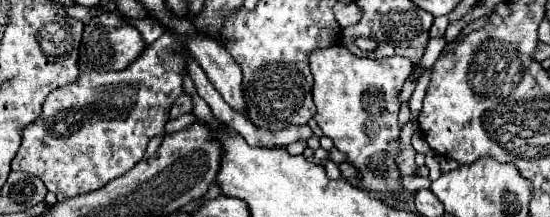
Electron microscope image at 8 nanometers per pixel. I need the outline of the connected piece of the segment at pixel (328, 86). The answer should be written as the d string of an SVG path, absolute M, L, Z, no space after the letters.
M332 45L326 49L316 49L310 55L310 71L314 75L314 103L316 103L316 123L326 137L334 141L334 147L346 155L346 161L358 171L358 181L366 191L380 193L384 197L398 197L402 187L400 169L396 169L396 157L400 155L400 131L398 121L400 111L400 87L406 77L414 71L412 61L404 57L356 57L344 45Z

